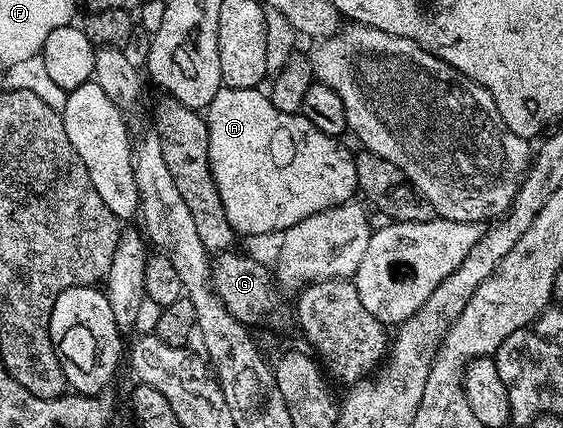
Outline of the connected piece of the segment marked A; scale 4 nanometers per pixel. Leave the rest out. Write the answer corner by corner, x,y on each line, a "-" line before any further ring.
223,85
209,102
205,123
209,126
209,168
223,201
223,213
227,213
227,221
238,236
276,236
291,229
291,225
299,225
303,217
350,202
358,194
355,158
351,151
349,155
341,141
315,129
304,115
275,109
264,90

